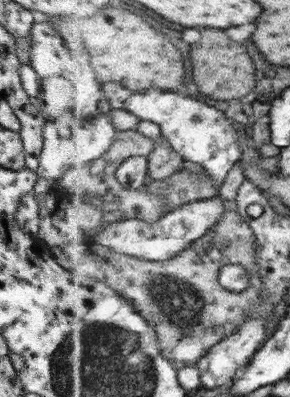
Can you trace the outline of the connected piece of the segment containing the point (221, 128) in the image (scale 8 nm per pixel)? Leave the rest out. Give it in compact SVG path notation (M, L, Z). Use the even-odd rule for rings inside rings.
M108 81L102 83L105 96L111 102L114 109L128 110L141 120L155 122L161 128L162 136L166 137L175 151L178 151L186 161L195 162L205 168L205 172L211 175L222 186L228 173L238 164L243 157L243 150L239 145L239 133L236 123L230 122L224 112L220 112L214 106L208 106L200 100L186 98L176 92L164 92L160 88L151 88L142 92L135 92L124 88L118 82Z

